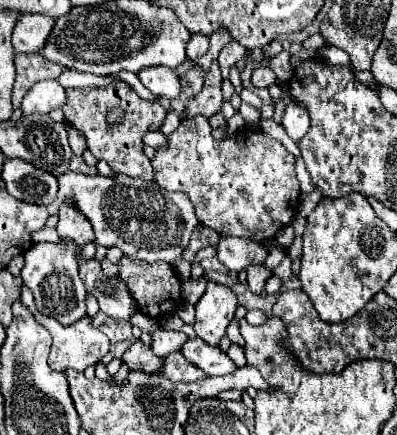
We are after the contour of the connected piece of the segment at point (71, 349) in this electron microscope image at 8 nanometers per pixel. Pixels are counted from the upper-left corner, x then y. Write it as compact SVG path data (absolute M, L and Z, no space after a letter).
M24 284L21 288L21 301L35 316L35 319L40 324L43 324L43 326L51 332L51 336L53 336L53 346L51 346L51 354L49 354L49 366L51 366L53 370L65 372L65 370L73 368L73 370L77 370L77 372L83 372L87 366L97 364L97 360L103 358L103 356L109 352L109 340L107 340L107 336L103 336L101 330L97 330L97 328L91 326L91 318L89 318L89 316L85 316L85 318L81 318L79 322L63 328L63 326L57 324L53 318L45 318L45 316L39 313L30 289Z

